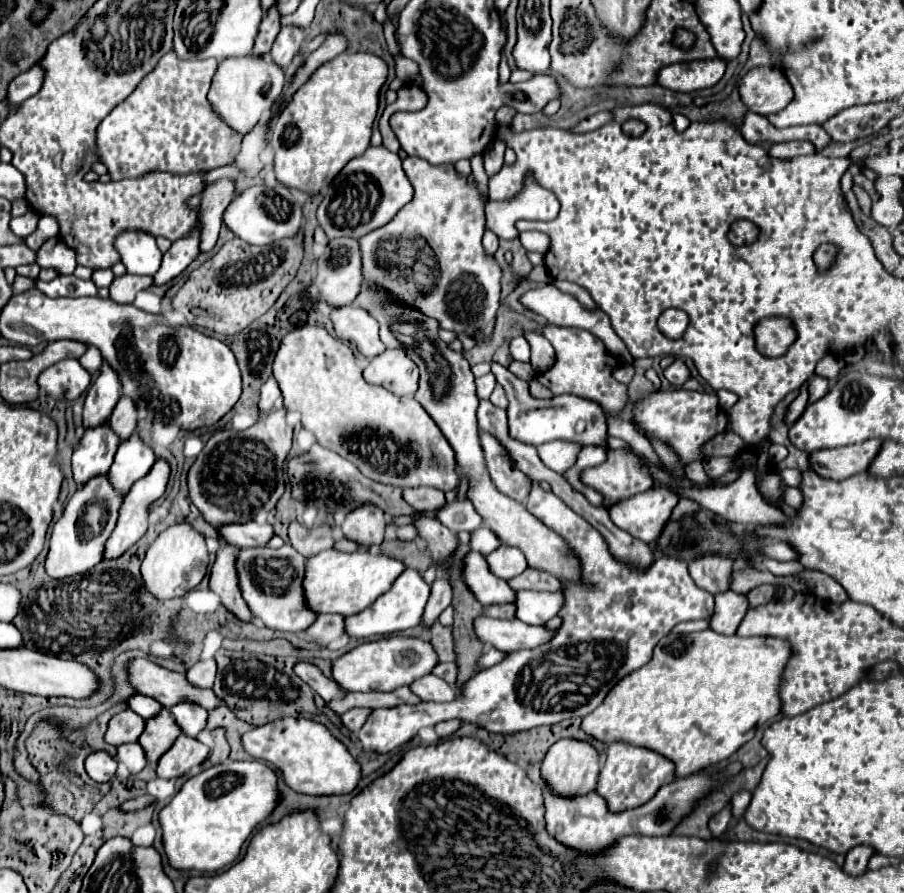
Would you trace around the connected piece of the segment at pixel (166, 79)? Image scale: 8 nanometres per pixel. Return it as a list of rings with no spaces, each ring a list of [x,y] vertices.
[[[171,51],[137,89],[101,121],[97,127],[97,153],[113,181],[139,177],[147,171],[187,173],[235,163],[241,135],[225,127],[207,101],[217,65],[215,59],[181,61]]]

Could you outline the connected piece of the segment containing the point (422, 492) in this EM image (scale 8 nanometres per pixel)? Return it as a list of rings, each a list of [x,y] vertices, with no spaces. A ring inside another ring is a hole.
[[[417,487],[403,491],[405,501],[413,505],[417,511],[435,511],[445,503],[445,491],[435,487]]]

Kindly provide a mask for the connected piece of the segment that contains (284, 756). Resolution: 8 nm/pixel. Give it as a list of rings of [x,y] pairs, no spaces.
[[[275,719],[267,725],[247,731],[241,737],[241,745],[253,759],[267,761],[281,769],[285,785],[303,795],[351,793],[361,779],[359,763],[349,755],[345,745],[337,741],[323,725],[311,719]]]

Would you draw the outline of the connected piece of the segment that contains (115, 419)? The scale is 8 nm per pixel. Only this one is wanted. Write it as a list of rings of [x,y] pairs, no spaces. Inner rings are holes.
[[[121,395],[121,399],[117,401],[111,419],[109,419],[113,431],[121,437],[121,441],[129,439],[129,435],[135,431],[137,425],[137,405],[135,399],[131,399],[129,395]]]

